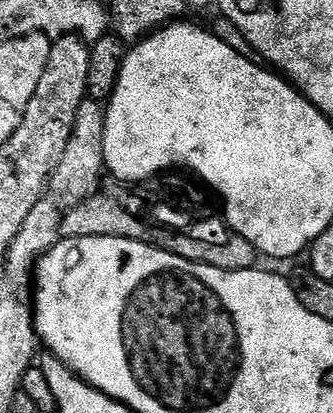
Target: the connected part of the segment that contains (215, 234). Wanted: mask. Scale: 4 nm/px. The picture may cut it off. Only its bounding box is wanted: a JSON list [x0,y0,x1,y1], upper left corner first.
[60,192,258,270]

